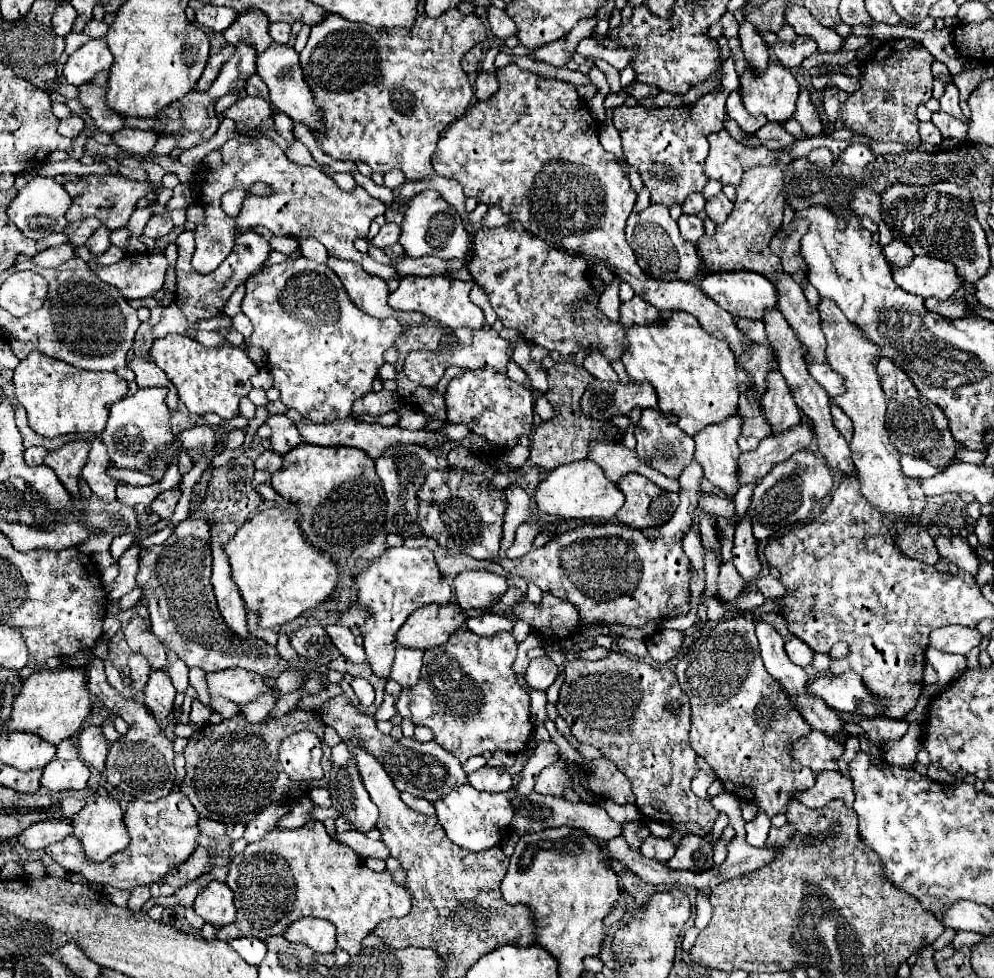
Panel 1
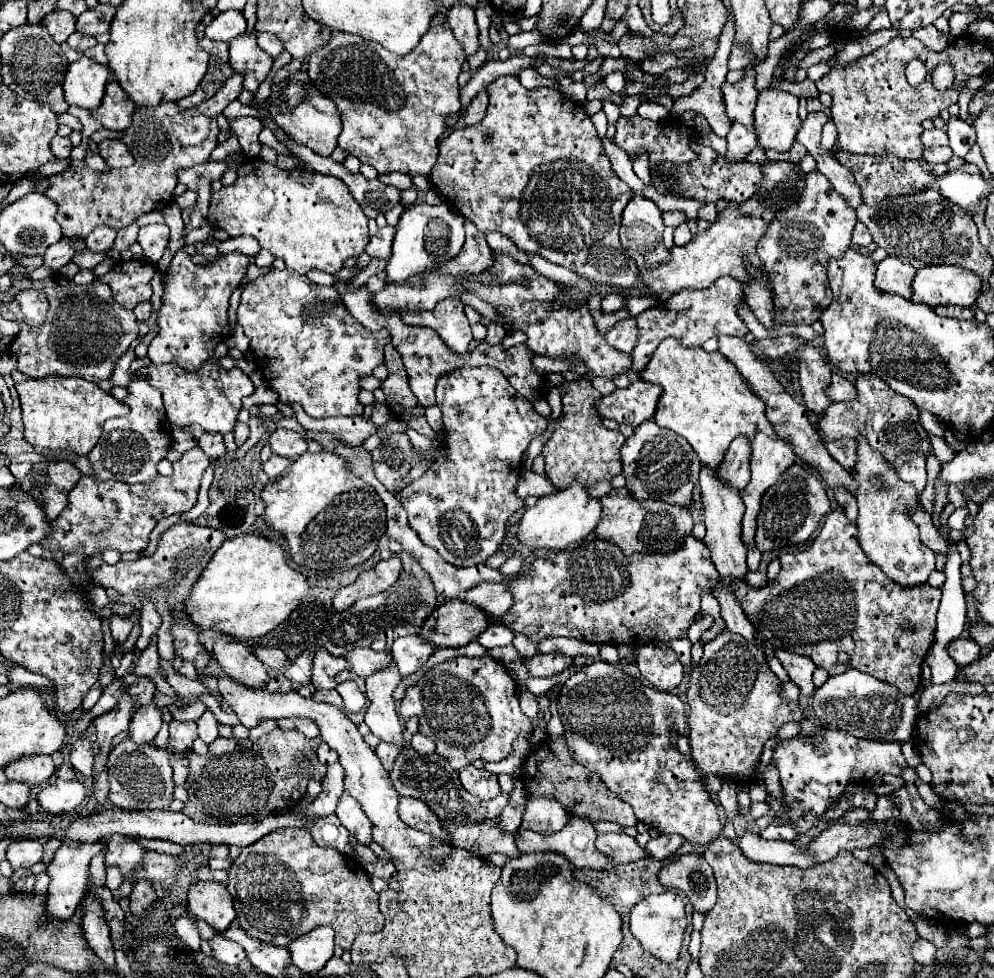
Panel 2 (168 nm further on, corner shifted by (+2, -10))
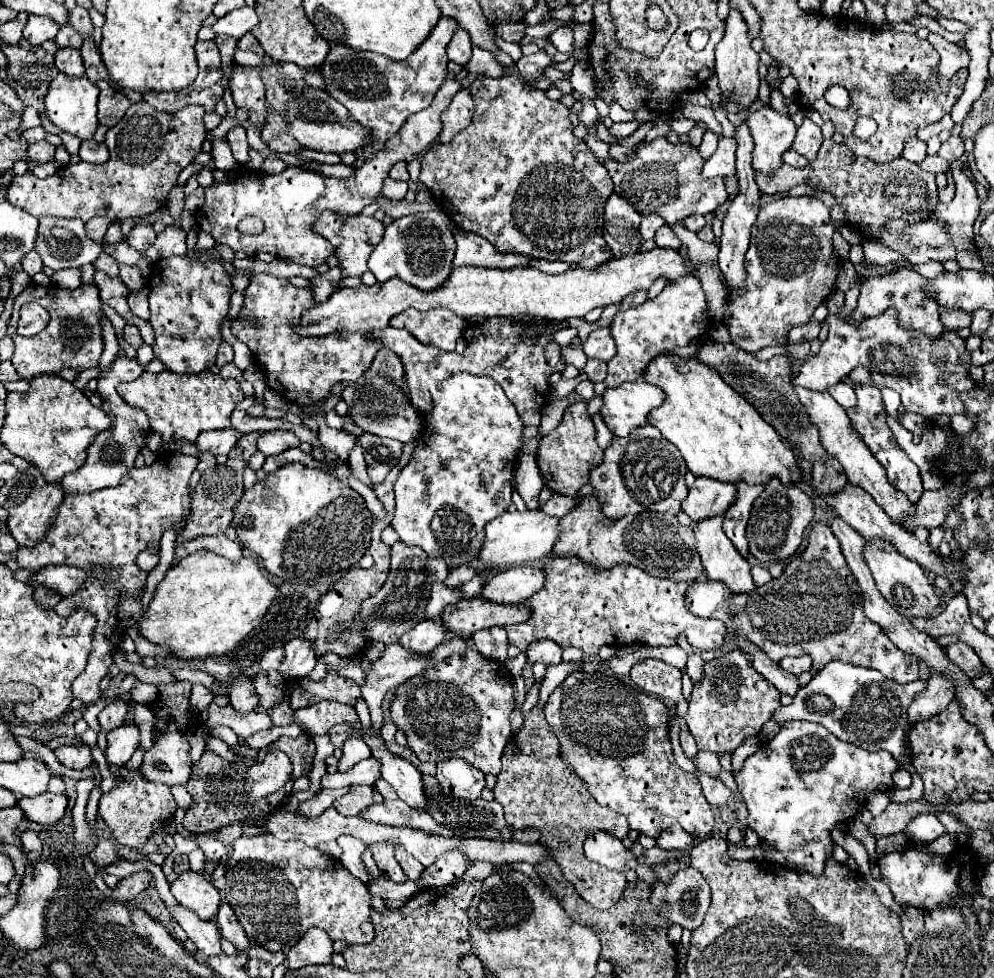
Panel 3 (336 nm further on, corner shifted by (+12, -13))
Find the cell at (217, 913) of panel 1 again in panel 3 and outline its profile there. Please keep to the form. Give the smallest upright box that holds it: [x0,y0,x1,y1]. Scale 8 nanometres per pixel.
[171,870,221,920]

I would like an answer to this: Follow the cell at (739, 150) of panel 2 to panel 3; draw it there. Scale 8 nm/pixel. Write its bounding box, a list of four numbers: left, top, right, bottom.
[703,138,735,178]

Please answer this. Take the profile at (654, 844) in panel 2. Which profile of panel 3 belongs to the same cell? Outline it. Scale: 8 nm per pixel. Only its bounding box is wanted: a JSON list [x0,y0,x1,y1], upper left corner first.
[657,826,695,850]

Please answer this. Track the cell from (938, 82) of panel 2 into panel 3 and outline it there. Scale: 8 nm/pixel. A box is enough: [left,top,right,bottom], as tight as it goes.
[927,34,969,90]

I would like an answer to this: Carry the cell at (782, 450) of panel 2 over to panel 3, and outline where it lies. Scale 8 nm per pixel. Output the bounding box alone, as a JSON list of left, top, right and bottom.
[723,482,765,558]

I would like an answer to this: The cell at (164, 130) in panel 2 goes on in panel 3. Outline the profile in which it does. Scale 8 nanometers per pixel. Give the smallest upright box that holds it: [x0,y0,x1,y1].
[7,102,207,222]

